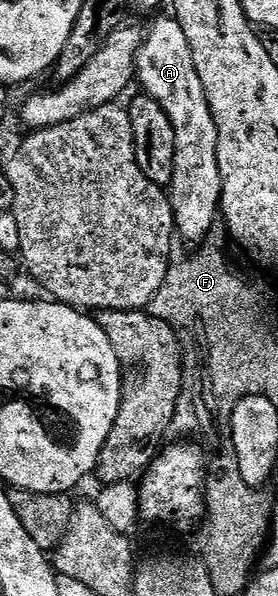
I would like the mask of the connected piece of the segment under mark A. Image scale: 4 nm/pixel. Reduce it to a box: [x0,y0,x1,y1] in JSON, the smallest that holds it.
[136,16,224,242]

